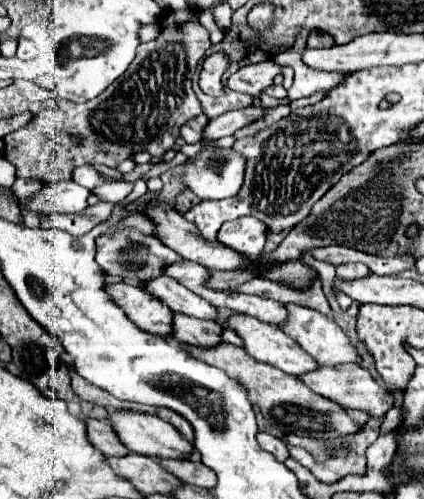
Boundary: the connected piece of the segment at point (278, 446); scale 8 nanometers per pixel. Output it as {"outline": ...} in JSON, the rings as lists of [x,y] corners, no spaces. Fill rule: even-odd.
{"outline":[[[260,432],[260,434],[258,434],[258,444],[262,446],[262,450],[272,452],[280,462],[284,462],[284,460],[288,458],[286,444],[284,444],[280,438],[272,436],[272,434],[264,434],[264,432]]]}

